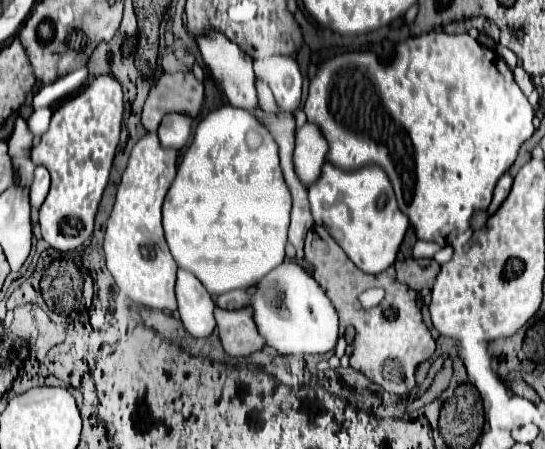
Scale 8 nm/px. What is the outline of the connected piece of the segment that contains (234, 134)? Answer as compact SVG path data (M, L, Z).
M224 104L198 124L192 144L186 148L178 174L166 194L162 206L166 242L176 264L194 272L212 296L248 288L282 264L290 224L290 206L290 190L282 176L274 138L252 114Z

